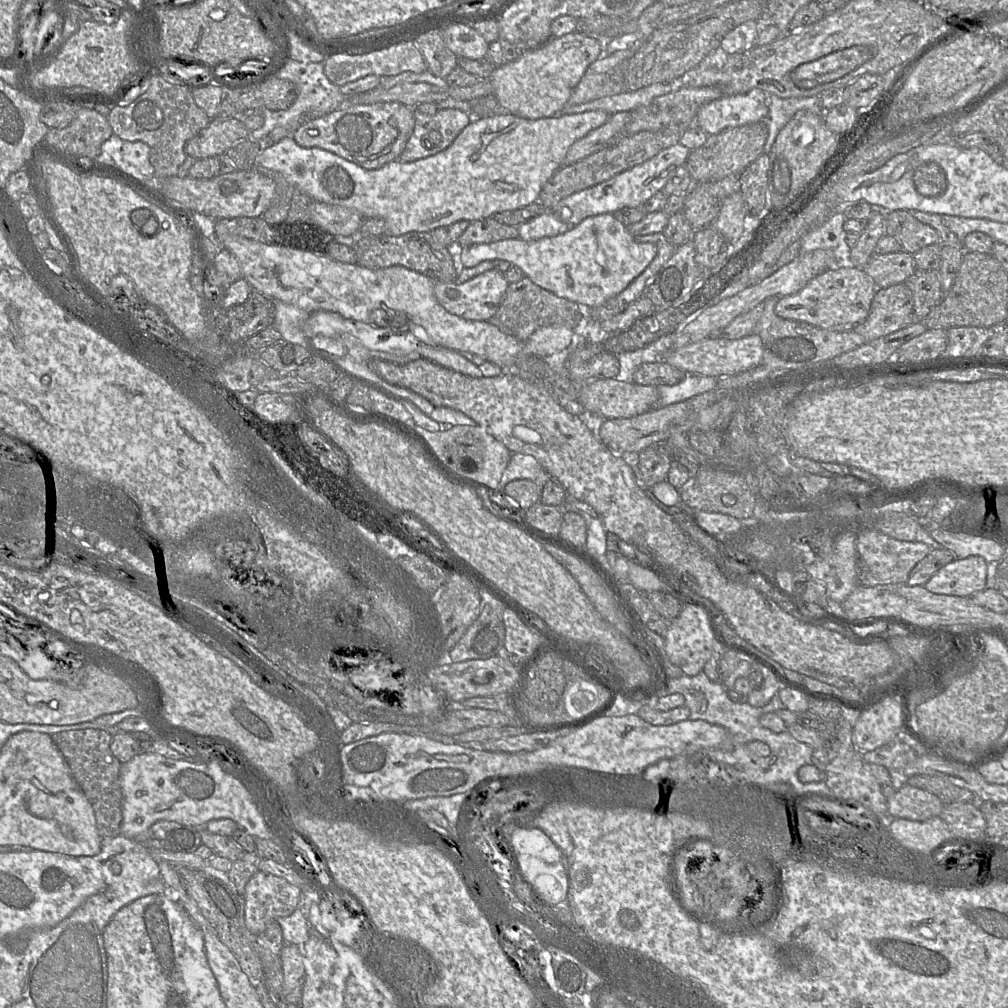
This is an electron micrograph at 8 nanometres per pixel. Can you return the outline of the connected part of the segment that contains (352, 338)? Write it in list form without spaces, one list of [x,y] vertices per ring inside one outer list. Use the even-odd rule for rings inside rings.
[[[318,311],[308,315],[308,319],[304,322],[304,333],[310,340],[311,350],[332,361],[343,373],[363,381],[369,386],[375,386],[397,399],[410,400],[424,414],[438,423],[450,423],[452,426],[475,426],[474,420],[461,411],[444,406],[435,407],[420,394],[383,380],[369,367],[370,359],[381,359],[402,365],[412,360],[425,358],[461,374],[474,378],[482,377],[479,366],[466,359],[459,351],[435,344],[420,325],[408,320],[404,312],[397,312],[393,320],[395,325],[399,325],[399,328],[376,327],[365,322],[346,319],[332,311]]]

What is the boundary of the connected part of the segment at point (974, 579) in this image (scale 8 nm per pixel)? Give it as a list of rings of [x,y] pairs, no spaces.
[[[980,556],[955,559],[924,585],[934,594],[969,597],[986,588],[987,562]]]

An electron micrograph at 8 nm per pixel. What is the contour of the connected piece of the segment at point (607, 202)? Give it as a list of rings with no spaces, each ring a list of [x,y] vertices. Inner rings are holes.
[[[677,143],[640,165],[562,199],[547,211],[572,227],[588,217],[599,214],[613,214],[623,208],[641,207],[649,198],[663,189],[678,167],[685,165],[689,153],[688,148]]]

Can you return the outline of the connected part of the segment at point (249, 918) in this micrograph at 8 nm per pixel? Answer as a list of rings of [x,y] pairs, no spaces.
[[[256,872],[244,889],[245,926],[254,935],[262,933],[268,924],[291,915],[298,907],[301,888],[285,879]]]

